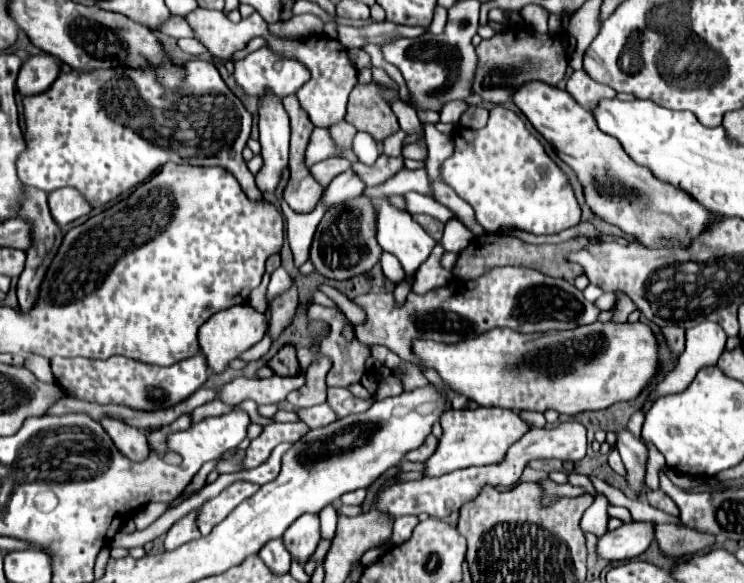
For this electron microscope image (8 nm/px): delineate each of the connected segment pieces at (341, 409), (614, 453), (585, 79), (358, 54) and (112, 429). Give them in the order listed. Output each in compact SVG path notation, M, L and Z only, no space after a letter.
M328 389L328 403L338 413L338 417L344 417L350 413L366 411L374 403L374 397L370 403L366 403L362 399L356 399L348 389Z
M612 445L612 450L610 451L610 457L608 457L608 463L610 463L610 467L618 473L618 475L626 475L626 469L624 469L624 465L622 465L622 459L620 459L620 453L618 453L618 449L616 445Z
M584 69L572 73L572 77L568 79L568 85L566 85L566 91L586 109L592 109L592 103L596 103L596 99L616 97L616 91L612 87L594 81Z
M352 49L352 51L350 51L350 59L352 59L352 63L354 63L358 69L362 69L362 67L366 67L366 65L370 63L370 55L368 55L364 49Z
M104 417L100 423L104 431L110 435L110 439L114 441L116 449L132 463L142 463L148 459L148 441L142 431L108 417Z

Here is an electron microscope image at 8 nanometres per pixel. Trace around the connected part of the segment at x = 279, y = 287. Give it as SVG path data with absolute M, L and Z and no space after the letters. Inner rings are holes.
M278 267L274 273L272 273L272 277L270 277L270 285L268 285L268 291L266 291L266 299L268 299L268 309L266 309L266 321L268 321L268 325L270 325L270 317L272 317L272 309L270 309L270 303L278 297L278 295L282 295L282 293L286 293L290 287L292 287L292 277L290 277L290 273L284 269L284 267Z

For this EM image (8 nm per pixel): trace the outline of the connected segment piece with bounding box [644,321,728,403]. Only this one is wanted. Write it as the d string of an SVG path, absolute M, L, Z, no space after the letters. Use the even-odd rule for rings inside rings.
M704 321L692 329L686 329L686 347L678 357L676 369L672 369L668 377L652 387L644 403L654 403L660 397L682 393L702 367L716 365L720 353L724 351L726 339L728 335L724 329L712 321Z

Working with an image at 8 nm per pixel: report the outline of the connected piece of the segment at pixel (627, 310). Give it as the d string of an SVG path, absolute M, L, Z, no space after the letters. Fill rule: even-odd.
M620 293L618 303L616 303L616 307L614 307L614 309L616 309L616 311L614 311L614 319L616 319L618 323L622 323L622 321L626 321L626 317L636 309L636 305L632 303L632 299L630 299L628 295Z

